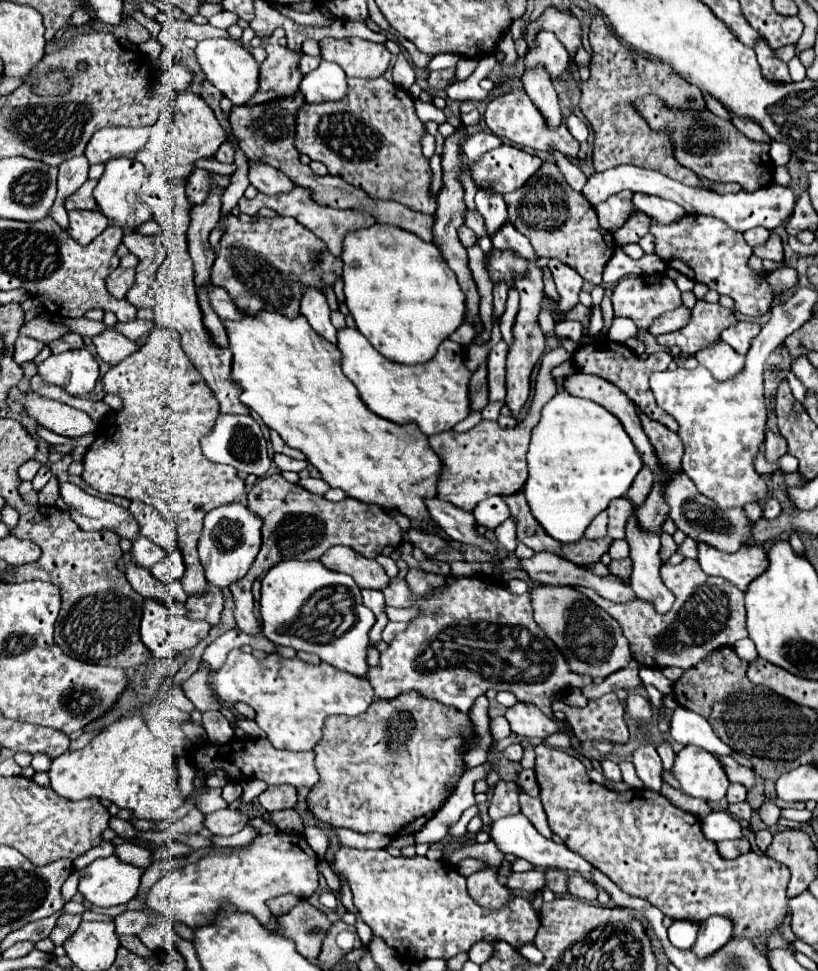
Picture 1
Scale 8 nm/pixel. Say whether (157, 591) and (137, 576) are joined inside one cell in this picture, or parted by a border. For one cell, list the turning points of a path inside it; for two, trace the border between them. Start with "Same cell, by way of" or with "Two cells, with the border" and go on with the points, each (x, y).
Same cell, by way of (139, 587)

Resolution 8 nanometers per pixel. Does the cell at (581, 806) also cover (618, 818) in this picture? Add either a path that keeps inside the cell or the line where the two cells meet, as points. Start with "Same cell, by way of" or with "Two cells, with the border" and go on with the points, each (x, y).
Same cell, by way of (596, 820)

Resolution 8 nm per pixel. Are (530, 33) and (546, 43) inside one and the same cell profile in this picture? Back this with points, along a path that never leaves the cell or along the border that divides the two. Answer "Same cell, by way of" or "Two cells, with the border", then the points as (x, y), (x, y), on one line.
Two cells, with the border (527, 48), (533, 49), (537, 34), (543, 30), (548, 30), (555, 33), (555, 36), (563, 43), (572, 59)

